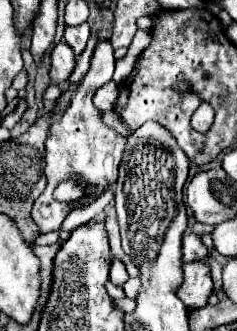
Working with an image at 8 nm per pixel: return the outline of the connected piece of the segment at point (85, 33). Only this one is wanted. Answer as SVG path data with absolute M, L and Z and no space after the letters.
M81 24L81 26L75 26L75 28L65 28L65 42L73 48L75 56L79 56L85 46L87 46L87 40L91 38L91 30L87 24Z

